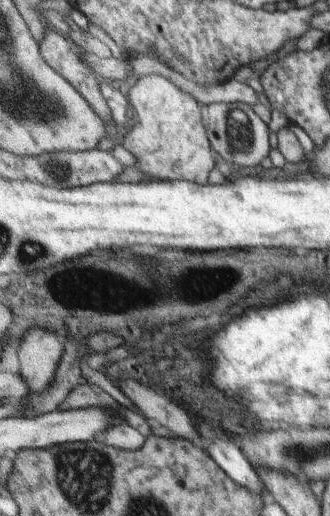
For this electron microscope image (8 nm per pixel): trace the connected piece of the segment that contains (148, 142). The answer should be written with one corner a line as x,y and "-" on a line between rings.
148,75
141,77
128,92
131,106
136,113
135,124
130,126
125,135
123,146
136,157
137,165
148,177
145,180
153,181
193,181
206,185
209,172
213,168
213,154
207,140
207,116
205,106
196,96
183,92
181,87
163,76

